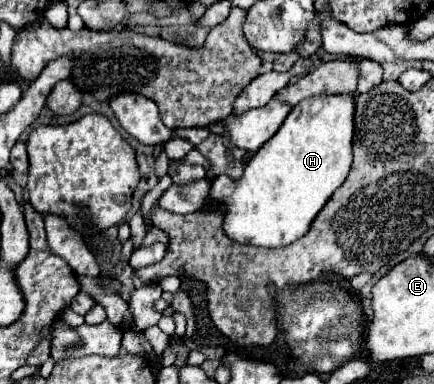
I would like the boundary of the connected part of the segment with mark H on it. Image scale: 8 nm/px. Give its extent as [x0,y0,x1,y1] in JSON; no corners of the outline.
[209,96,355,248]

